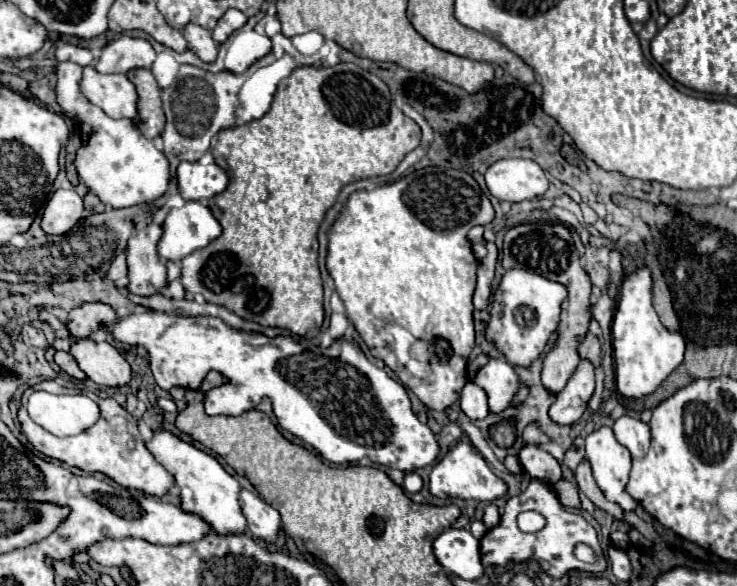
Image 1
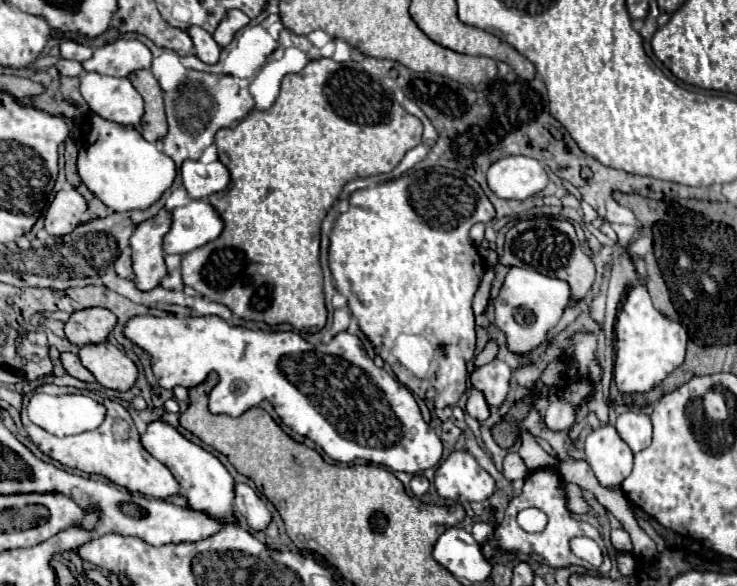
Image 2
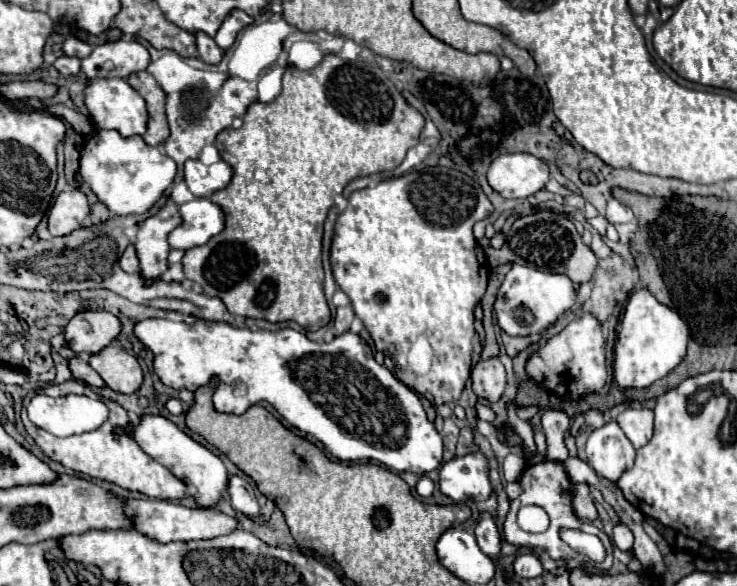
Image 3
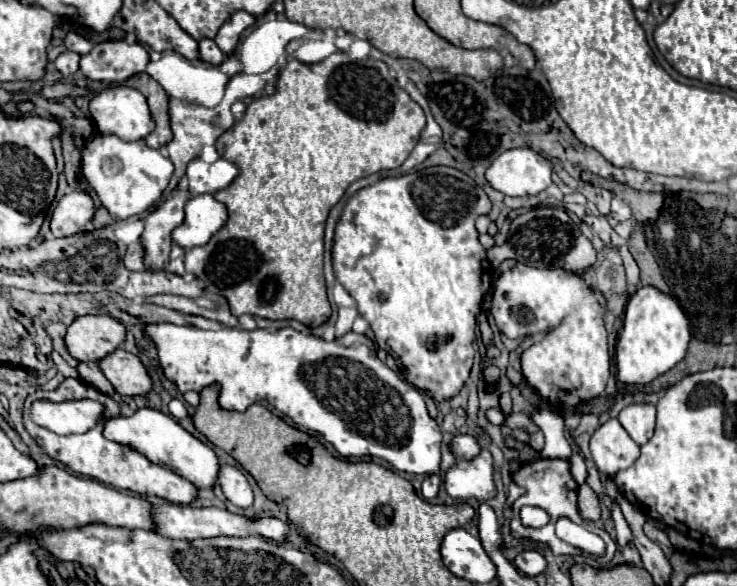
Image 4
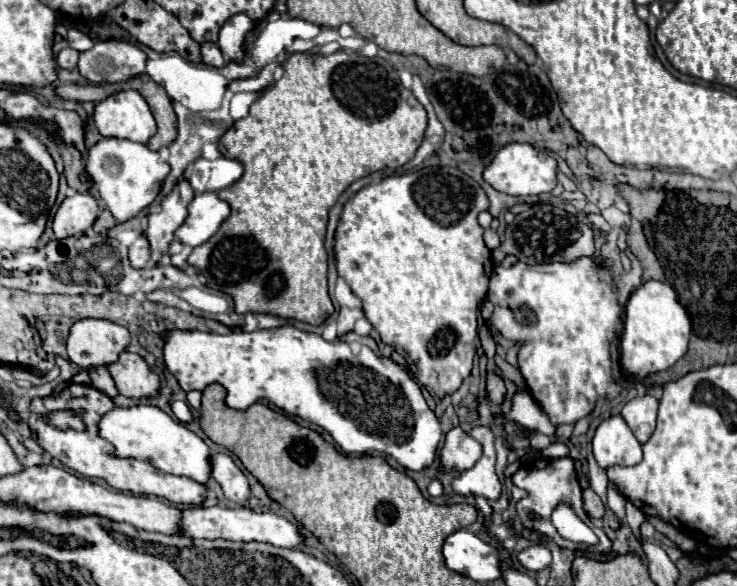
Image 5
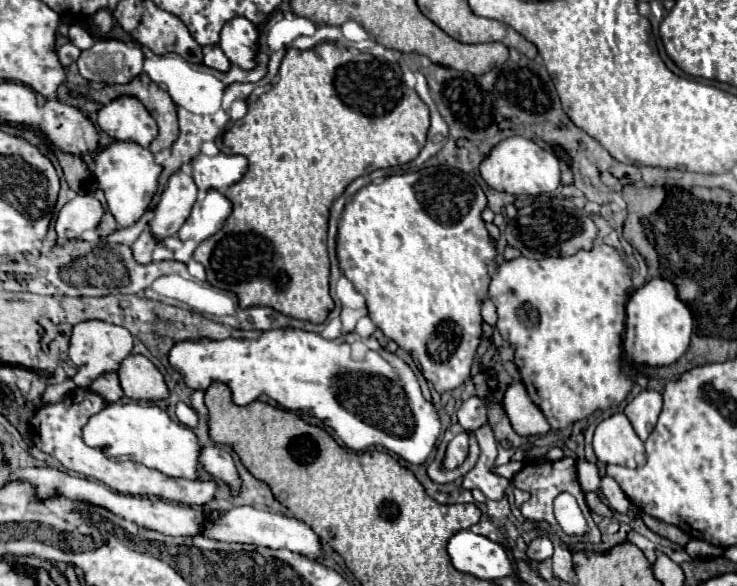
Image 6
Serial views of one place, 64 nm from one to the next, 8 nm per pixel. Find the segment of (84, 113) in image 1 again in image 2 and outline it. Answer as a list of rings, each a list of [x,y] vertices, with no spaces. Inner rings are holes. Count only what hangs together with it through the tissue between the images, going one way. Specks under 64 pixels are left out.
[[[60,58],[56,62],[56,68],[60,72],[60,76],[80,76],[82,74],[82,64],[76,60],[64,60]],[[88,114],[90,132],[78,154],[78,174],[82,182],[100,198],[112,212],[146,210],[172,186],[176,164],[170,156],[146,142],[138,130],[124,128],[94,114]]]

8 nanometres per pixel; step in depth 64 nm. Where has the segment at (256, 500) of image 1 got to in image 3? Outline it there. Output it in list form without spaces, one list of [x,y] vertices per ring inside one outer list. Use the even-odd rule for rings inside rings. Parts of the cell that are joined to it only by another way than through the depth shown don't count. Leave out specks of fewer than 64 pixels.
[[[230,474],[230,480],[228,480],[228,498],[232,502],[232,506],[248,516],[256,516],[258,514],[258,502],[256,502],[256,496],[254,496],[254,490],[252,486],[240,478],[240,476],[234,476]]]

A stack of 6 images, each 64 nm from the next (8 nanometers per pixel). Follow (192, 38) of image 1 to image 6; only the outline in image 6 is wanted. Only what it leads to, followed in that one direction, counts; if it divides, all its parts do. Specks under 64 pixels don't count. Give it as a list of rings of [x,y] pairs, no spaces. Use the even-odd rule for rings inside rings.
[[[218,44],[204,46],[204,64],[208,68],[218,70],[218,72],[228,72],[230,70],[230,60],[224,56],[224,52],[220,50]]]

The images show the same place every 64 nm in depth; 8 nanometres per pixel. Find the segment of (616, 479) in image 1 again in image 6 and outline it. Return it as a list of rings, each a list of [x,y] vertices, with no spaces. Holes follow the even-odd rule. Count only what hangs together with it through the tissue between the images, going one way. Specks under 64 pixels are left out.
[[[624,412],[612,414],[602,420],[594,432],[594,452],[604,464],[620,464],[638,468],[646,462],[644,442],[636,436],[628,416]]]

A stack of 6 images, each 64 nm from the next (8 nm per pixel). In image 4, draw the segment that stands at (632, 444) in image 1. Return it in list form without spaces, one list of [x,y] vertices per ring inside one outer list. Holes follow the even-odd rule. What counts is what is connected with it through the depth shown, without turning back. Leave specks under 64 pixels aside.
[[[628,404],[620,416],[620,424],[628,430],[636,444],[646,444],[654,434],[656,406],[654,404]]]

